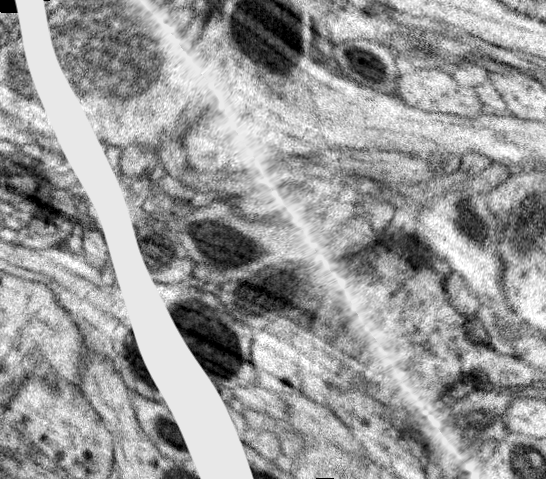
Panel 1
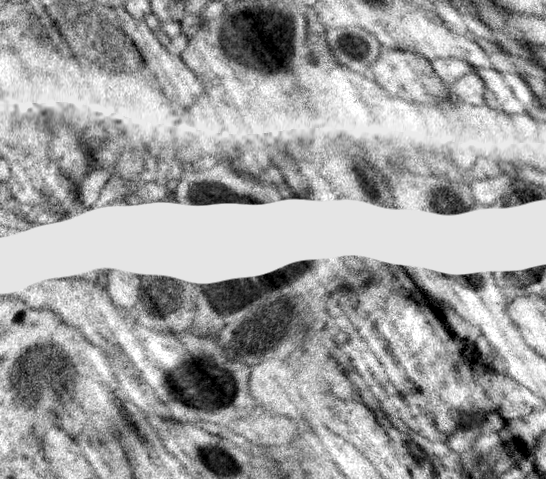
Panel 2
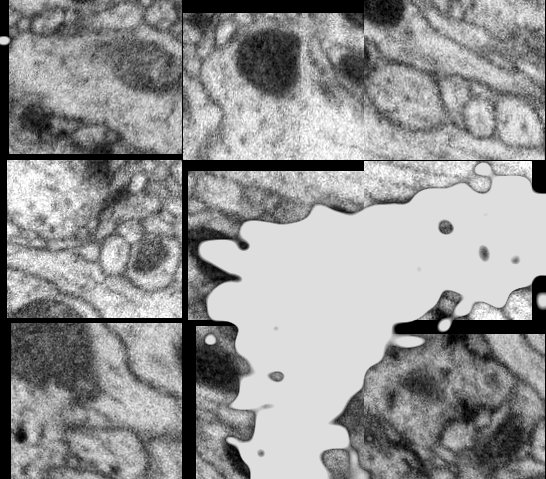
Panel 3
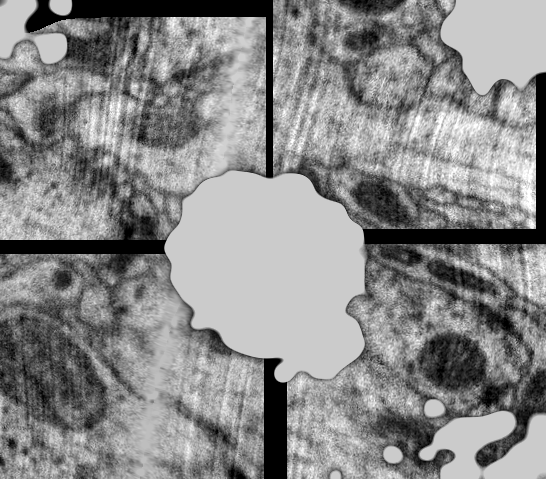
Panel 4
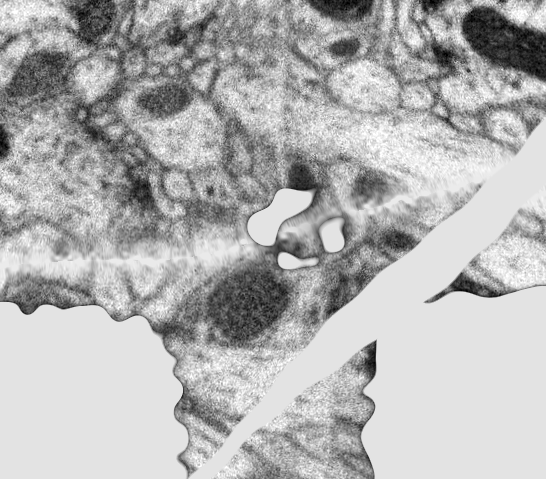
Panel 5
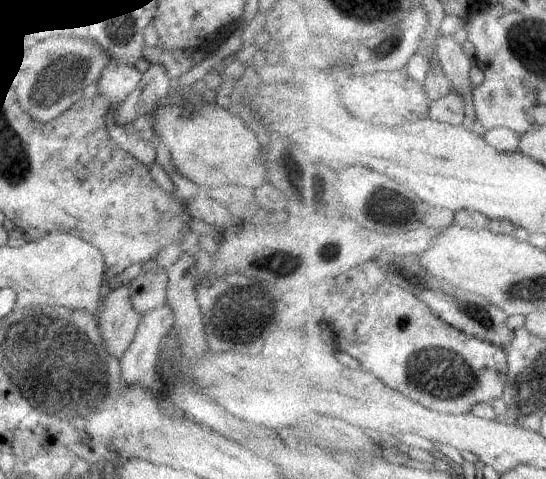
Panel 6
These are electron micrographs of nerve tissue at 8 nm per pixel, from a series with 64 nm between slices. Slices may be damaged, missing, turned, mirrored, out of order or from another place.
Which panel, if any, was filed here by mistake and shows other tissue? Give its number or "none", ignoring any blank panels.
none

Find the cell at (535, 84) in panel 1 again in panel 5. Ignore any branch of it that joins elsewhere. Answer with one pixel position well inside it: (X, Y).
(507, 126)

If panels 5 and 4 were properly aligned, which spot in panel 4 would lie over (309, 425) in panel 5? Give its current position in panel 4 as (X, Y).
(306, 412)

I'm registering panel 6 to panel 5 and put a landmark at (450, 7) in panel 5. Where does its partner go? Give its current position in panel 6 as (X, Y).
(493, 14)

